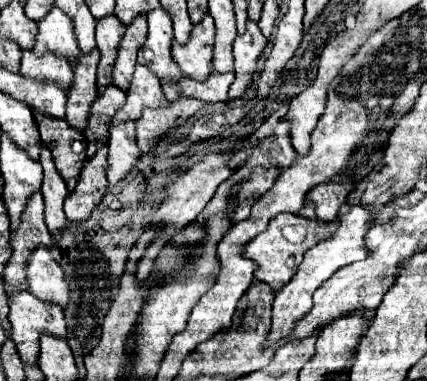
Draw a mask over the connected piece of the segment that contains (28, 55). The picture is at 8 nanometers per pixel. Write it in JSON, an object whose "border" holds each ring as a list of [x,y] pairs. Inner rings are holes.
{"border":[[[31,50],[23,52],[21,60],[21,74],[29,76],[31,80],[53,80],[69,92],[73,84],[73,70],[69,62],[57,54],[45,54],[45,56],[35,56]]]}

